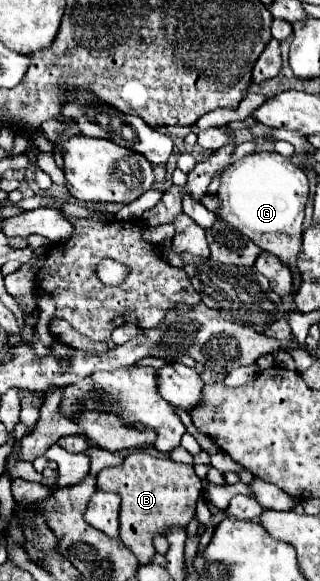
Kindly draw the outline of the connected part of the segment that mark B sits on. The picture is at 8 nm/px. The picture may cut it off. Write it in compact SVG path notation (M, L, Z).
M130 453L122 465L102 469L96 481L100 491L114 491L120 495L120 541L142 565L156 553L152 537L156 533L164 535L168 523L180 523L180 527L186 527L196 515L196 499L202 493L202 481L194 473L194 467L176 463L168 457L154 457L150 453Z

